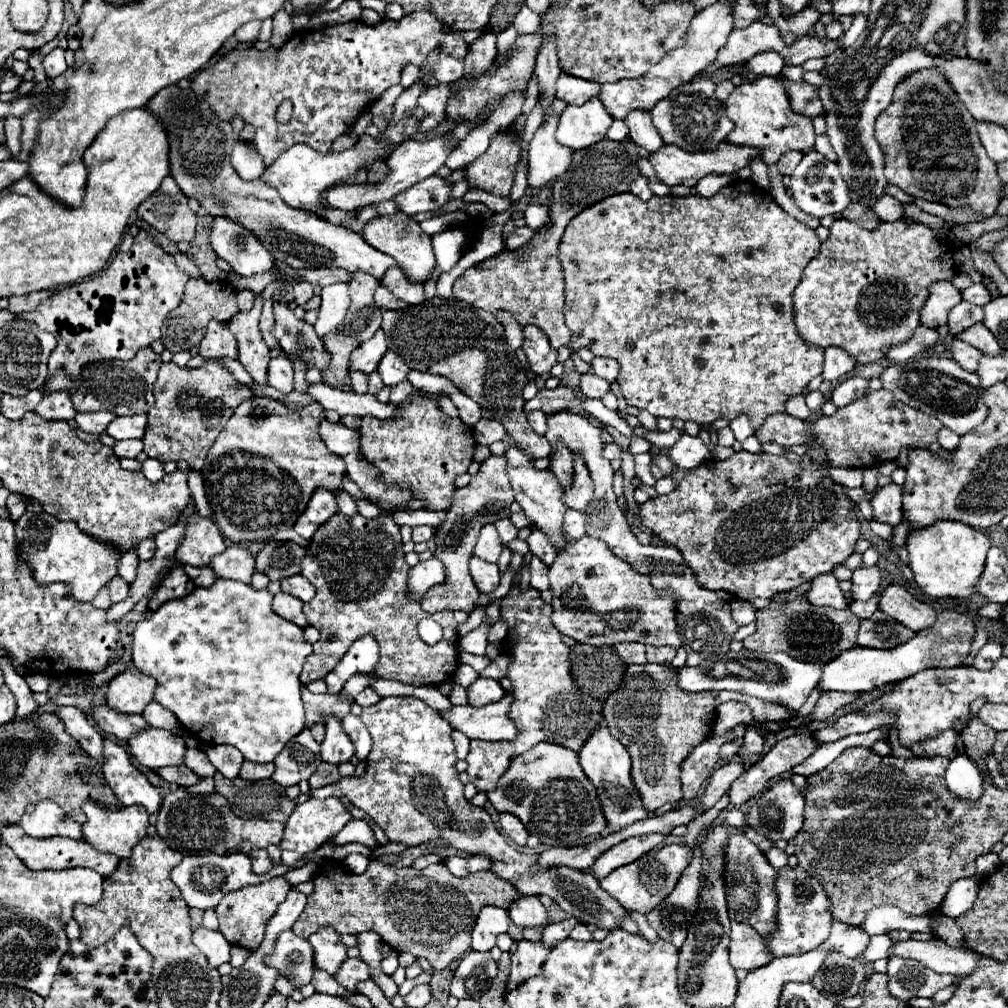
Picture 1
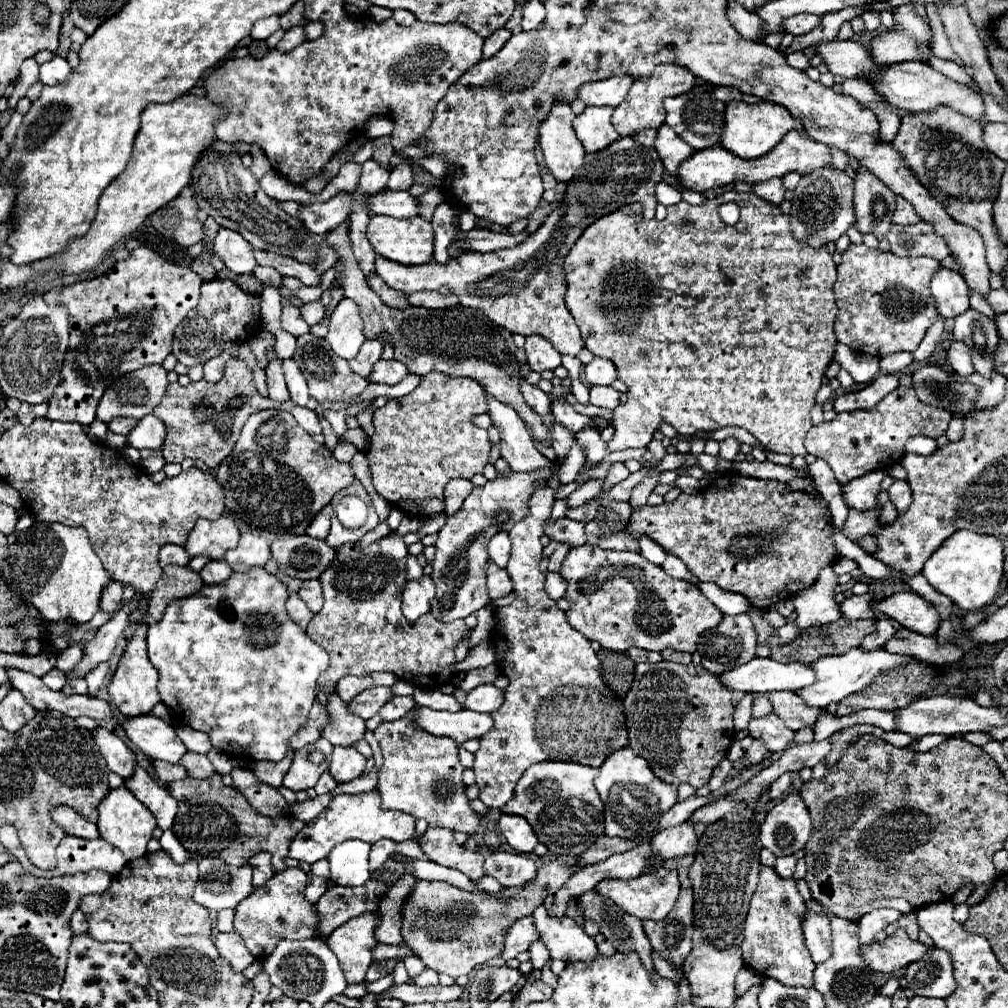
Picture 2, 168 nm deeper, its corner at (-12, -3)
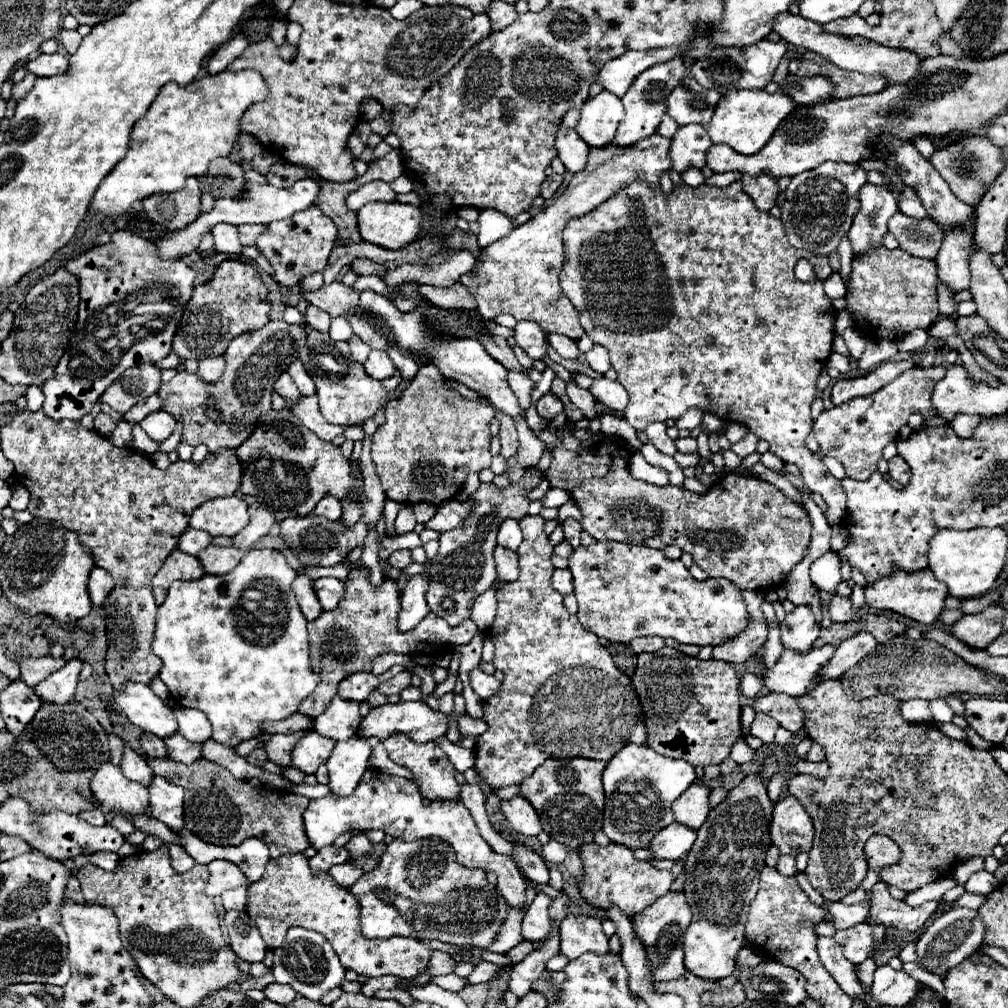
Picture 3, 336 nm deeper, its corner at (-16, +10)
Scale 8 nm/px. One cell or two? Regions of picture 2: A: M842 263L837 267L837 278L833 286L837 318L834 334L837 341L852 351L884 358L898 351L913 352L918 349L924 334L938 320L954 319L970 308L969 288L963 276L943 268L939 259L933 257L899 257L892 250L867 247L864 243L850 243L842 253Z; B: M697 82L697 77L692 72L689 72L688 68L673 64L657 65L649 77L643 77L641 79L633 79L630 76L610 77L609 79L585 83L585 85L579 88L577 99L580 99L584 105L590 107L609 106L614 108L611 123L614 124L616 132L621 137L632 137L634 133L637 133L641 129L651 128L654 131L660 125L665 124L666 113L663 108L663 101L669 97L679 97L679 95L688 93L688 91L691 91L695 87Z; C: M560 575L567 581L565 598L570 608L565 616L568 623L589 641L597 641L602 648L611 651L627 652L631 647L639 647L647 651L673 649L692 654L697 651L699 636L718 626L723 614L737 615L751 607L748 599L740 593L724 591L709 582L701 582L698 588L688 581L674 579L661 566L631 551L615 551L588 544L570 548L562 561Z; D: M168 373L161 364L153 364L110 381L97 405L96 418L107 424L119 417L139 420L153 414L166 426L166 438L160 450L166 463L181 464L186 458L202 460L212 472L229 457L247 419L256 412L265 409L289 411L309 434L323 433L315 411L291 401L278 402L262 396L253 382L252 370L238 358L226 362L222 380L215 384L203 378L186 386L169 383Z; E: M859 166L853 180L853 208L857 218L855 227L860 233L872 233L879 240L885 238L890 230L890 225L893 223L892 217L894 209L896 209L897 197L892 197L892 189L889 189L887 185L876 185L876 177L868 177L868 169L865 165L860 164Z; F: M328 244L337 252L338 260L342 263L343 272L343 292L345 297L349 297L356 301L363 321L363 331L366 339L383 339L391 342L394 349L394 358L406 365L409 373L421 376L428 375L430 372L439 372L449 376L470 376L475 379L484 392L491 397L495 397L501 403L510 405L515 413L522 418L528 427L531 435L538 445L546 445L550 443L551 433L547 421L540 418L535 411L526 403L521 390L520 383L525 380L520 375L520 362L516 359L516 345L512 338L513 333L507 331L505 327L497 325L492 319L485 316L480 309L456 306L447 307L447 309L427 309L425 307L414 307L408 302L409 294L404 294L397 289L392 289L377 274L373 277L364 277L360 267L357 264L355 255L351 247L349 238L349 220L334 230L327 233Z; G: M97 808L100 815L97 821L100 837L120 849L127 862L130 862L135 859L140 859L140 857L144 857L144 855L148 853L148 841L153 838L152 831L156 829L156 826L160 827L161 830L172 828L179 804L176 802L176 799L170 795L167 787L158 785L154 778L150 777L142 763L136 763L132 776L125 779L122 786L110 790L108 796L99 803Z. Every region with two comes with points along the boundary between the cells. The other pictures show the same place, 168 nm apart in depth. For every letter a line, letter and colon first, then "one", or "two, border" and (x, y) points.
A: two, border (943, 268), (930, 280), (930, 292), (939, 315)
B: two, border (635, 80), (629, 86), (624, 100), (614, 108)
C: two, border (699, 587), (699, 590), (723, 613)
D: two, border (169, 383), (162, 398), (153, 413)
E: one
F: two, border (367, 278), (368, 286), (386, 304), (401, 309), (411, 306)
G: two, border (122, 785), (153, 814), (157, 825)

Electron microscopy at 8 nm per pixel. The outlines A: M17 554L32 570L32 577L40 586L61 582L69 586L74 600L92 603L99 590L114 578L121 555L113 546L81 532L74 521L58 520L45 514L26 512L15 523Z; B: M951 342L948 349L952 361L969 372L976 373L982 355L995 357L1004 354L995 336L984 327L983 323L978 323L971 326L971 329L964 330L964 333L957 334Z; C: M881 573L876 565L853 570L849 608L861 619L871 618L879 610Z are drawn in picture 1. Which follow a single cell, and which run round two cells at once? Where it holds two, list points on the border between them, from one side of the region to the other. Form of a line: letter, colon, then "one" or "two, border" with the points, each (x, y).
A: one
B: two, border (957, 337), (975, 347), (982, 354)
C: two, border (879, 592), (876, 592), (864, 601), (850, 601)

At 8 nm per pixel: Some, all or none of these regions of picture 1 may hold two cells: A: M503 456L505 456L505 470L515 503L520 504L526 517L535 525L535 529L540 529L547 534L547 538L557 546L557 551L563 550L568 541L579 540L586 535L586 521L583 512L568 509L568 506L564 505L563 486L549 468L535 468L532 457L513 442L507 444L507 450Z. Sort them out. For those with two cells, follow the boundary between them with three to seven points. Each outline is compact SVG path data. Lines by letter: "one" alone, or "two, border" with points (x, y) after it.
A: two, border (568, 509), (563, 515), (560, 529), (563, 537), (569, 540)

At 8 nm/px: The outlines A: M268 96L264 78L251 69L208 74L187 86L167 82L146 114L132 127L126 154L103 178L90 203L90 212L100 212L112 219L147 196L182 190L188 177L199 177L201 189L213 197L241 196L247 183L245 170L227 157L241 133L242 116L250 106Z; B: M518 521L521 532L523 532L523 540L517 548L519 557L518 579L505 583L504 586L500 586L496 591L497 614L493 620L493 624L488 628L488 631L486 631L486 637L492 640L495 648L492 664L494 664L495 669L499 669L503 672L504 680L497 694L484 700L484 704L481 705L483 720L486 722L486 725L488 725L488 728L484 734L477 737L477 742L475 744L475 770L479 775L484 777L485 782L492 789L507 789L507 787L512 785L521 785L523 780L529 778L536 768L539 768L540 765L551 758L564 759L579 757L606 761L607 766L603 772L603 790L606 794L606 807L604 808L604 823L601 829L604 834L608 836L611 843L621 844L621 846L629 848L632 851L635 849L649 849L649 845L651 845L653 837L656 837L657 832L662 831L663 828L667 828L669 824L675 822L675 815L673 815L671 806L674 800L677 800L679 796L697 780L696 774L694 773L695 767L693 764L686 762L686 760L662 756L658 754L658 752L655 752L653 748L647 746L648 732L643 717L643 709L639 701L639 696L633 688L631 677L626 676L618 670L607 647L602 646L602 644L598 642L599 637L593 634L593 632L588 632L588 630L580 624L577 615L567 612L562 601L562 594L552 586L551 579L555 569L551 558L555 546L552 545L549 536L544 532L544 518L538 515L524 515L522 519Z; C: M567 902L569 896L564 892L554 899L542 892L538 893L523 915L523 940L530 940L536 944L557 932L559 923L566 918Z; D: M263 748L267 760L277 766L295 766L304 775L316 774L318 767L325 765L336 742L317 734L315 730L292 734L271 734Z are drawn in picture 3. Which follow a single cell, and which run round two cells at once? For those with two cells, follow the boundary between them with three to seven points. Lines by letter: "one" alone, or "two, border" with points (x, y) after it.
A: two, border (226, 157), (215, 158), (208, 165), (206, 173), (199, 177)
B: two, border (646, 746), (627, 743), (607, 763)
C: two, border (552, 898), (548, 912), (556, 927)
D: two, border (307, 731), (291, 751), (292, 764)

